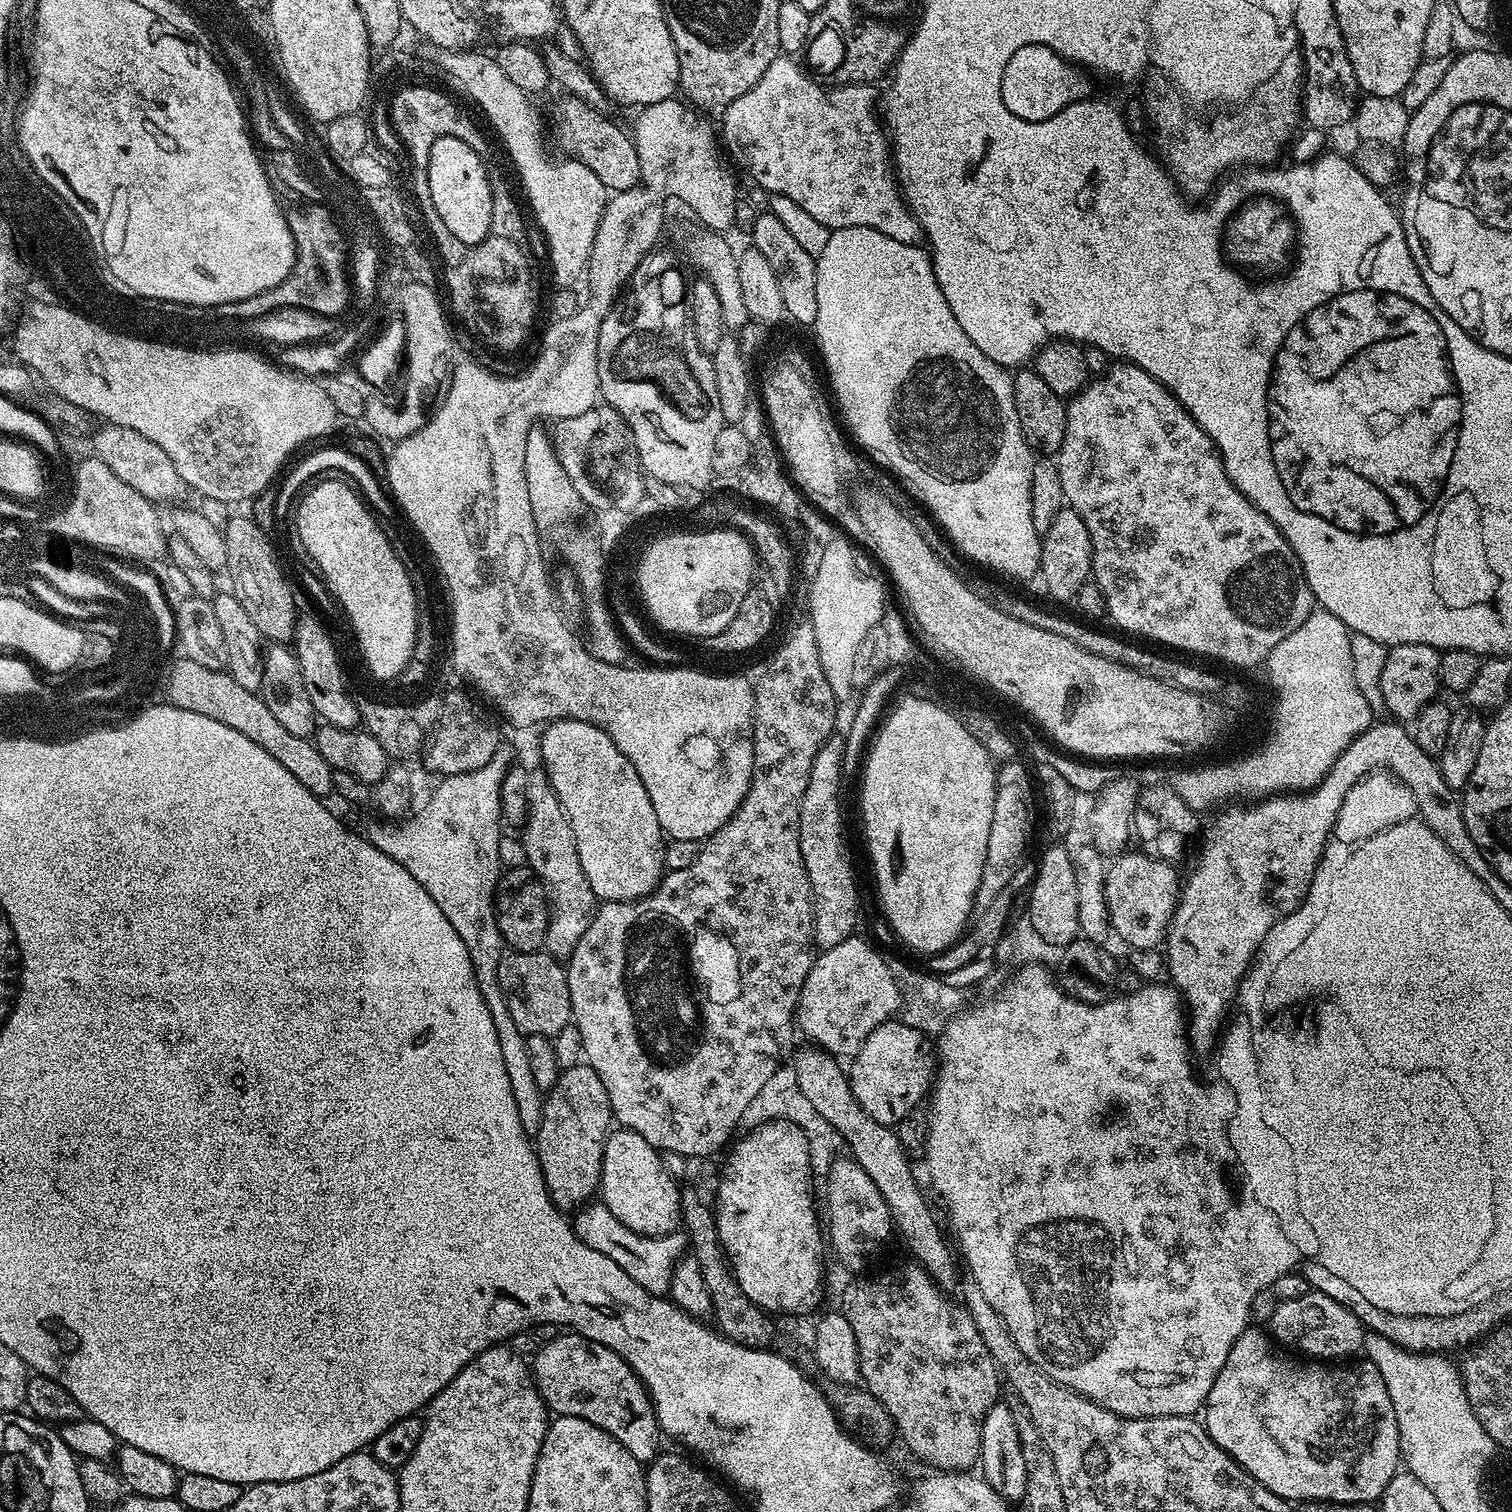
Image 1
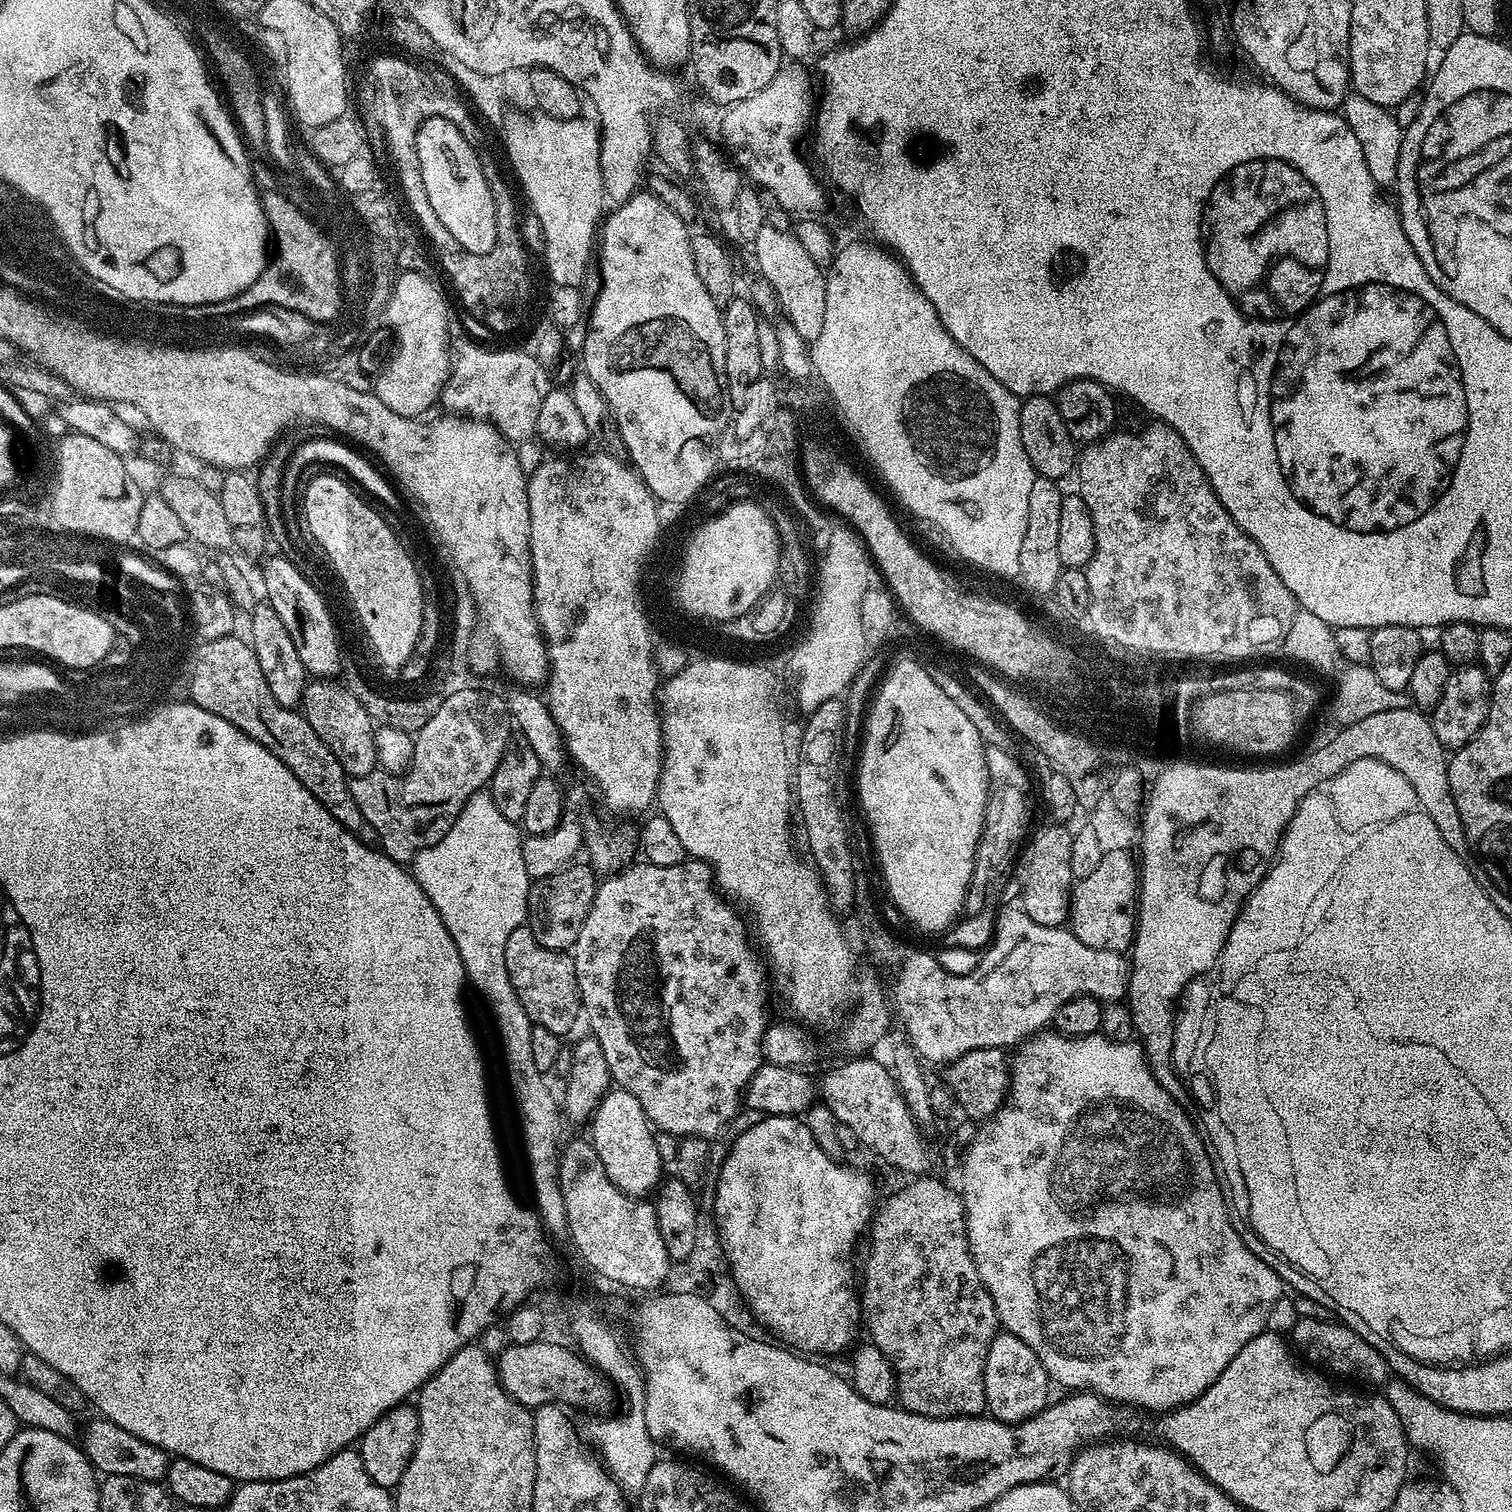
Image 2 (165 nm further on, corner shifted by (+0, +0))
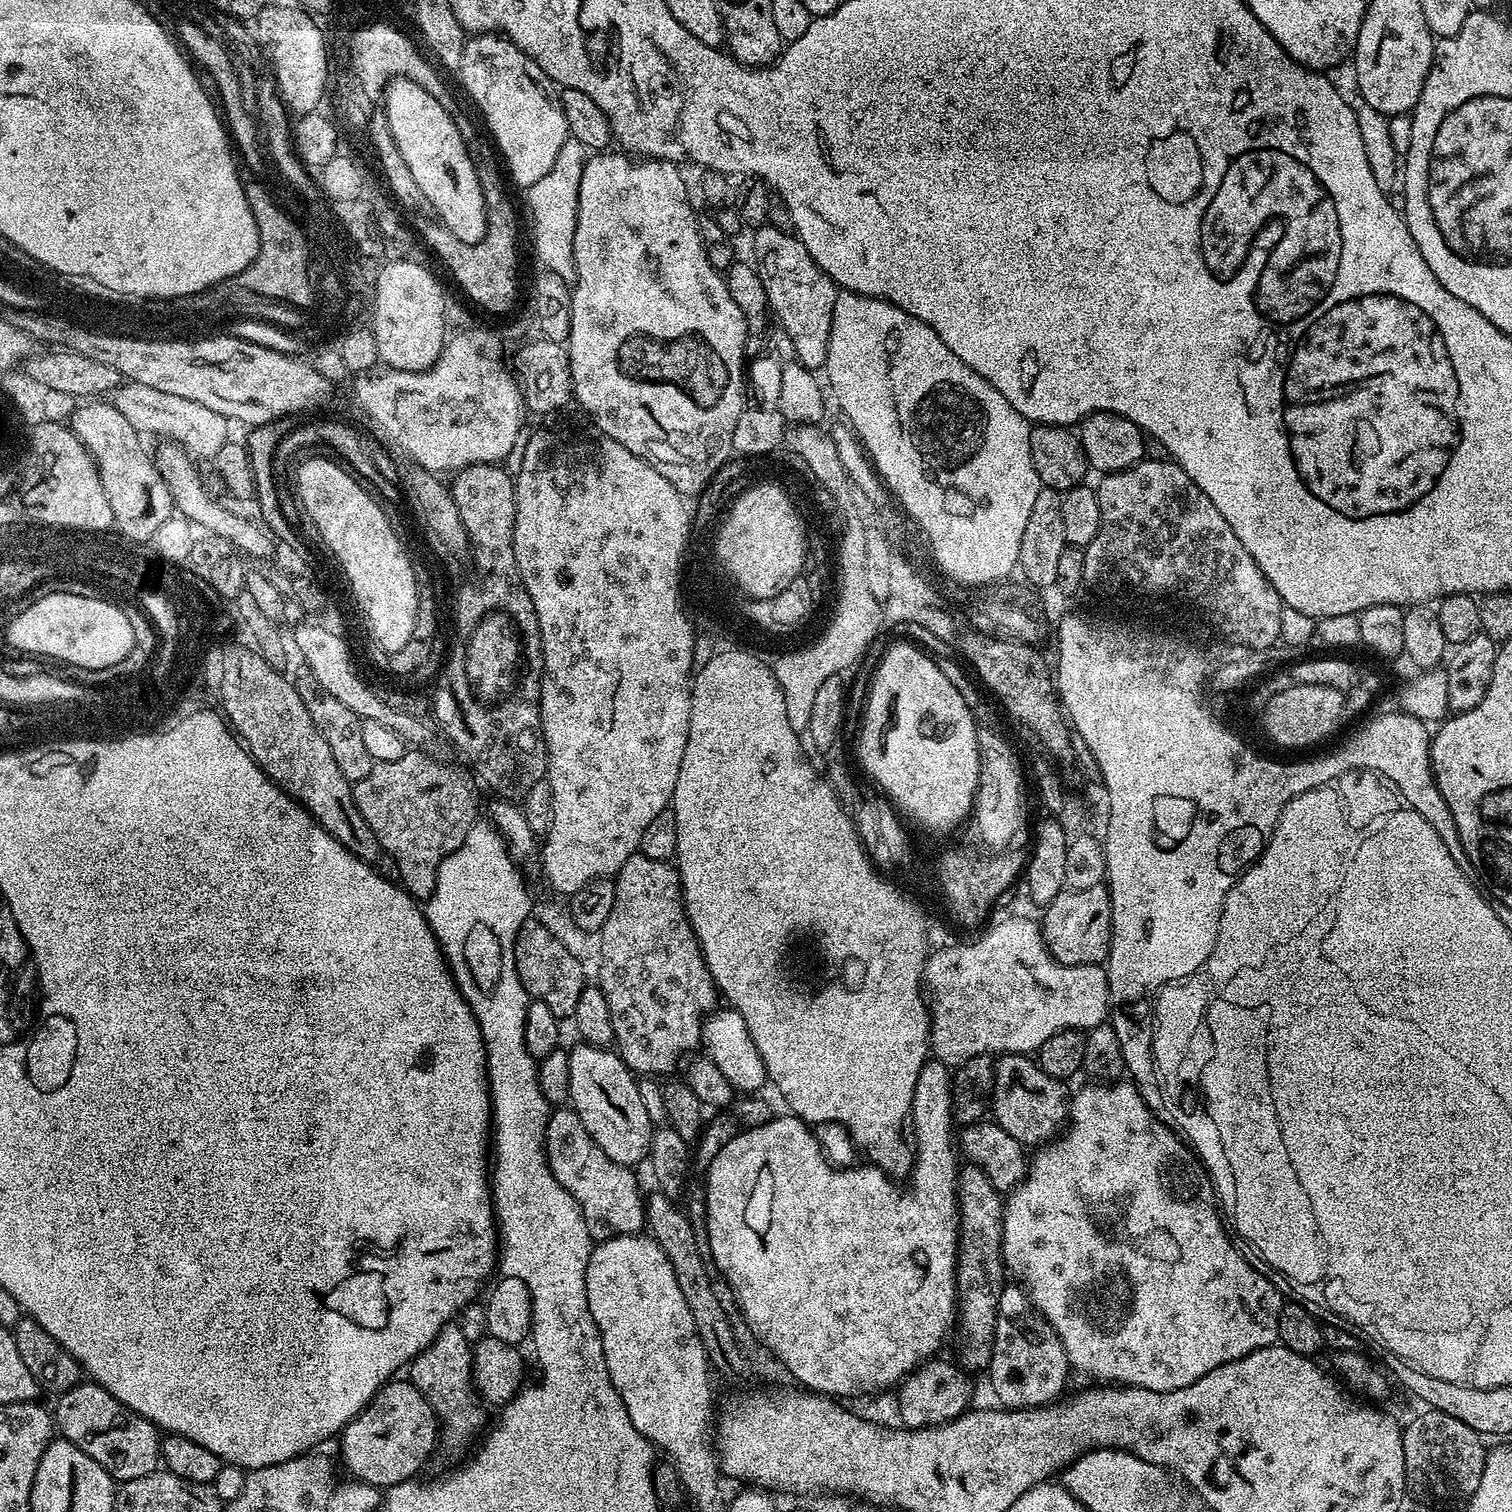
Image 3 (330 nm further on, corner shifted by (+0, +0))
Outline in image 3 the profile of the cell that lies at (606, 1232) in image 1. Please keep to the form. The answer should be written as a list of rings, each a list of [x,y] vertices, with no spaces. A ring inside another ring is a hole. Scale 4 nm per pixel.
[[[571,1106],[557,1107],[549,1115],[544,1150],[548,1153],[548,1165],[554,1178],[558,1178],[574,1202],[578,1202],[593,1241],[630,1236],[645,1227],[645,1197],[640,1196],[640,1184],[632,1173],[635,1171],[629,1165],[606,1158],[602,1146],[590,1138],[586,1126],[582,1126],[582,1118],[578,1118]]]

